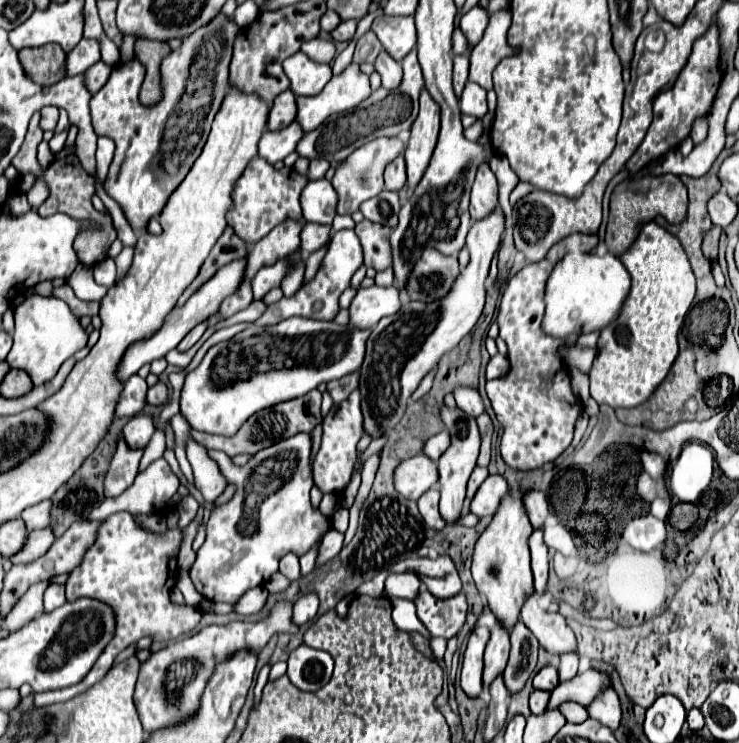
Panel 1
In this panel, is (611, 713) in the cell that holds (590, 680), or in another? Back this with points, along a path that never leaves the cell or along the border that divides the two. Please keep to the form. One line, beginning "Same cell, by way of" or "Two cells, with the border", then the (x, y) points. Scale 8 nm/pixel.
Two cells, with the border (588, 708), (589, 705), (593, 703), (594, 698), (598, 697), (598, 694), (602, 694), (604, 690), (612, 688)

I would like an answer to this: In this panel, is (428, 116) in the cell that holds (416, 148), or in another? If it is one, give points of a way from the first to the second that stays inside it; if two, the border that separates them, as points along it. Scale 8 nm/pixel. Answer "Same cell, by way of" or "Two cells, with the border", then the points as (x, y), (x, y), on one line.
Same cell, by way of (420, 135)

